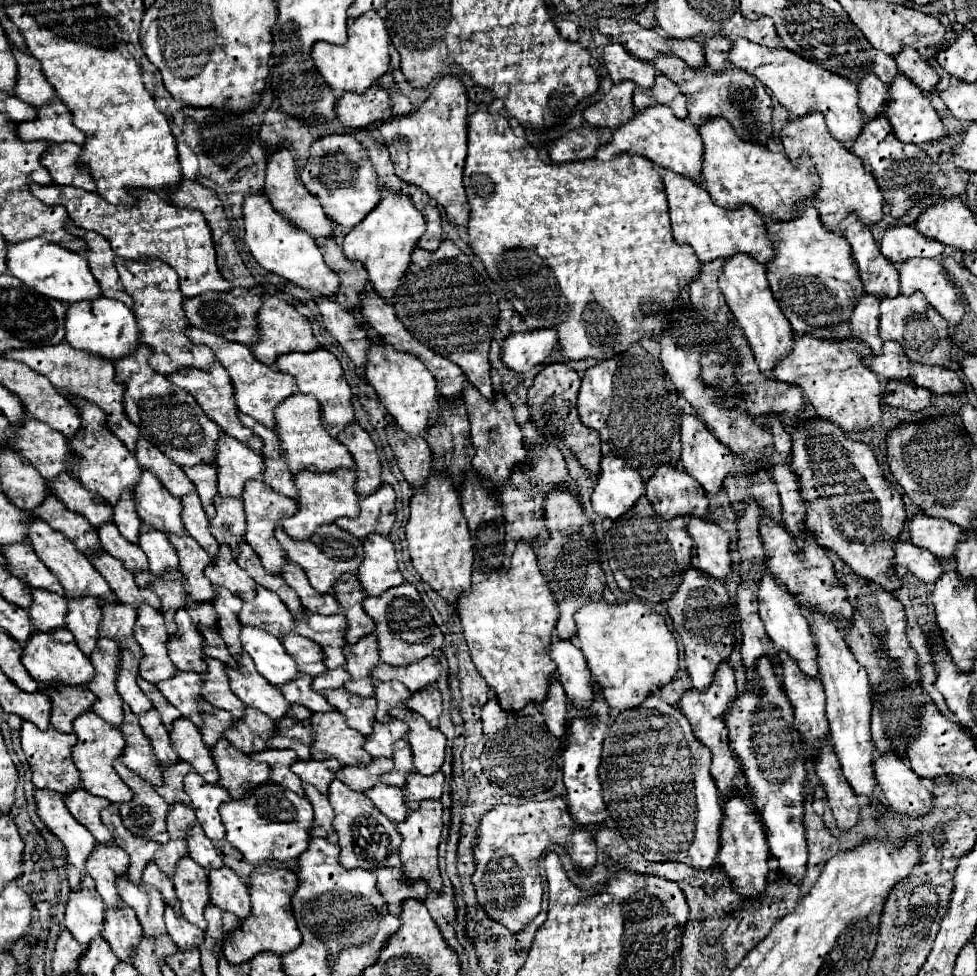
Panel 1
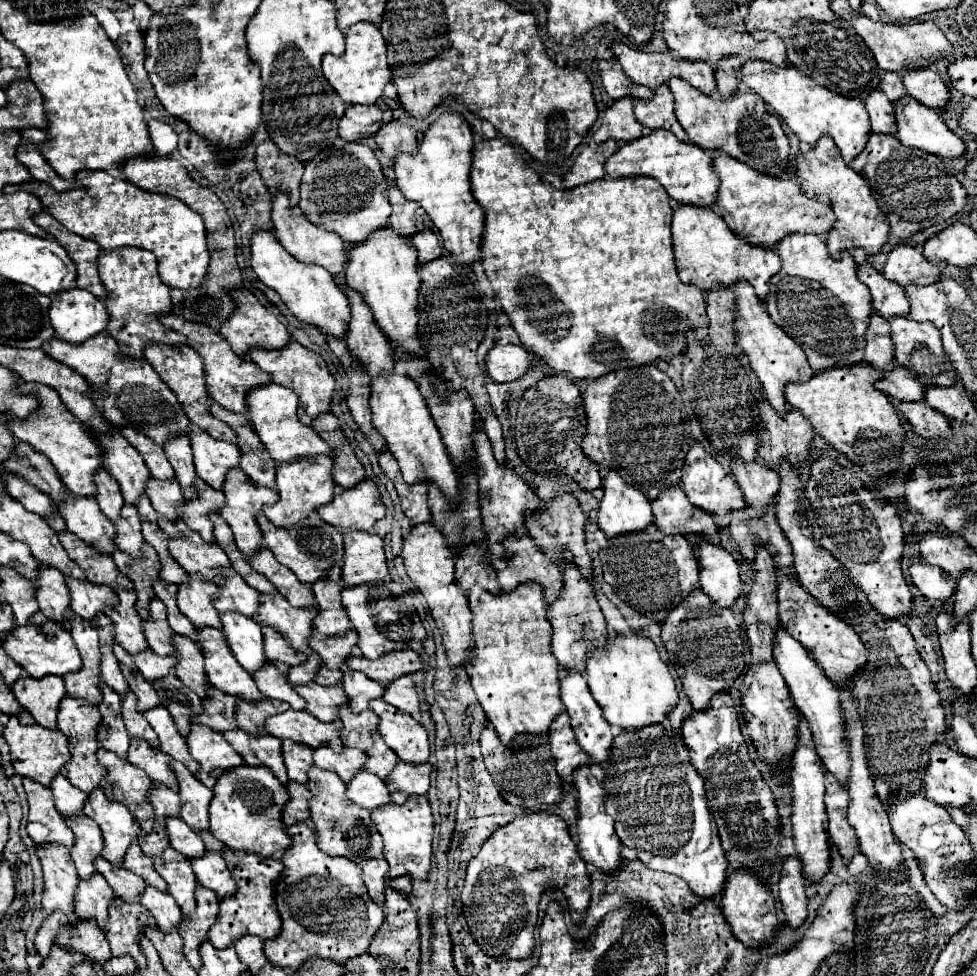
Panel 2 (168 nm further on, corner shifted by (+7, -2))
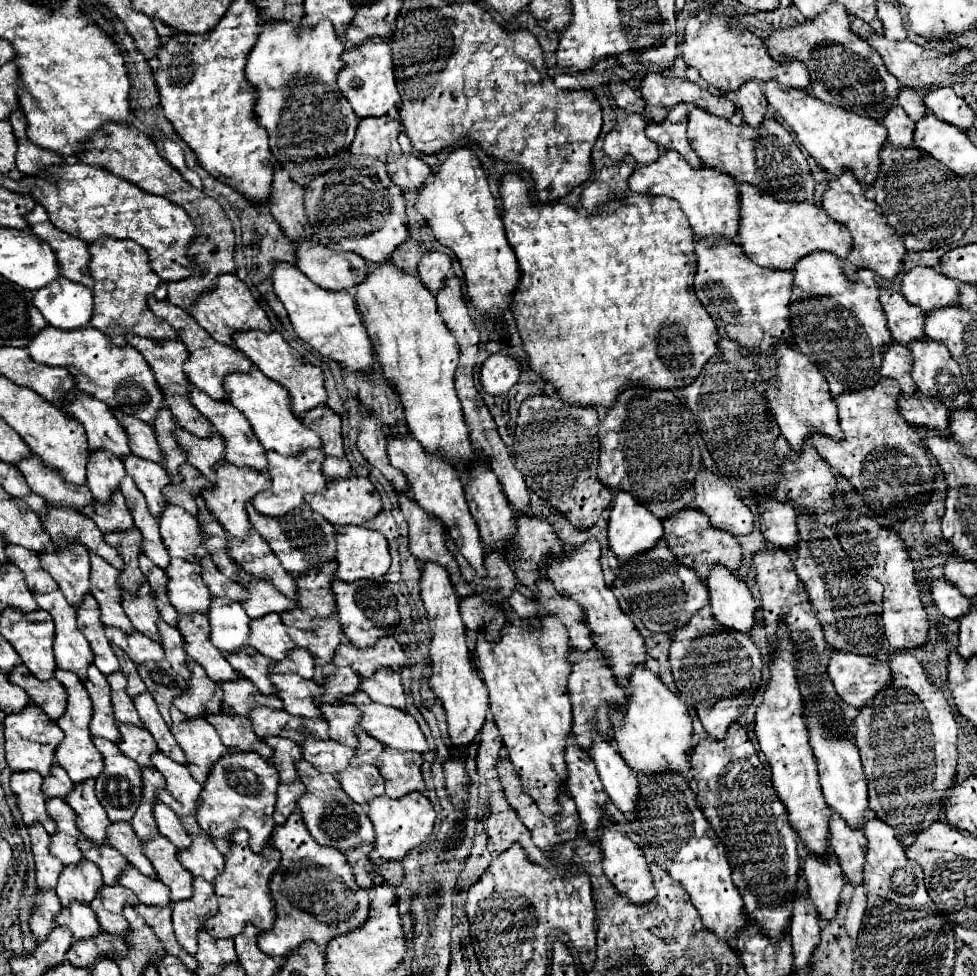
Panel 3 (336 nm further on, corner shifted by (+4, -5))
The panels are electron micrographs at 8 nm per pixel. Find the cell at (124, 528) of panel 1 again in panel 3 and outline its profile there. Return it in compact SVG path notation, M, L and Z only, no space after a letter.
M91 451L87 463L87 487L101 503L107 503L111 493L119 489L119 481L127 475L121 459L107 455L107 451Z

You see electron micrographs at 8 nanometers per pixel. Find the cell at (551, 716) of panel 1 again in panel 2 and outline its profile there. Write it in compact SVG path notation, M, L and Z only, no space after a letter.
M566 712L556 716L556 720L552 722L552 726L548 730L548 738L550 738L552 756L556 760L556 770L562 776L562 780L570 782L572 770L578 768L580 764L586 764L586 760L590 760L590 758L578 746L574 732L572 732L572 726L570 726L570 718Z

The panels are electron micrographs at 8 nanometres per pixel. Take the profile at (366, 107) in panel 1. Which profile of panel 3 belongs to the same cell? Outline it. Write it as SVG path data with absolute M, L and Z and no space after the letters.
M389 115L365 117L359 121L357 135L349 151L353 155L371 155L385 161L389 151L401 153L401 147L397 143L399 133L401 133L401 123Z

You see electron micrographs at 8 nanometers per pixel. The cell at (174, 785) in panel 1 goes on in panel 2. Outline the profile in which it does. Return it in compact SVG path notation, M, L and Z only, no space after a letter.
M132 738L126 760L130 764L134 764L136 768L144 770L154 784L164 784L164 786L168 786L168 788L172 788L176 792L178 782L176 782L176 776L174 776L174 772L170 768L172 758L168 754L164 754L164 752L152 752L152 750L154 748L150 748L144 740Z

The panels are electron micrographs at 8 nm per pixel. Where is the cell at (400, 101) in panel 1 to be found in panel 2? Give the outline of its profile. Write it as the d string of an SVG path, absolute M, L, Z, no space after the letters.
M394 118L378 130L376 144L384 156L394 160L398 152L416 152L416 132L404 120Z

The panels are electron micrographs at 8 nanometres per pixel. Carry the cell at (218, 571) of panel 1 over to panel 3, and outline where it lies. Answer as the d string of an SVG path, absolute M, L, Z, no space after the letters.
M167 505L159 515L161 539L171 557L181 557L191 563L199 563L193 557L193 549L203 545L203 533L195 517L191 517L179 505Z

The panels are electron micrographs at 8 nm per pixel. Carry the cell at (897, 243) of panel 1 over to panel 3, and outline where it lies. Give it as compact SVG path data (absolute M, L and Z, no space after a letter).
M931 267L911 269L903 277L901 291L911 305L921 307L923 311L959 305L959 283L947 279Z

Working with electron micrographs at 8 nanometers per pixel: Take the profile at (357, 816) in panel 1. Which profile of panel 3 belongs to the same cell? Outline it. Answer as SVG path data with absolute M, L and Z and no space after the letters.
M299 759L297 775L299 775L301 783L305 785L305 793L299 797L299 809L303 815L303 823L319 845L329 845L339 851L347 851L347 849L359 845L361 841L365 841L365 843L375 841L375 831L371 827L369 817L365 815L365 807L351 803L351 799L347 799L347 795L343 795L343 789L339 787L335 775L319 773L305 759Z

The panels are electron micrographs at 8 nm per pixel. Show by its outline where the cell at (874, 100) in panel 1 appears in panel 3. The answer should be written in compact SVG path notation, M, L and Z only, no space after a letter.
M895 105L887 117L883 119L883 125L889 131L889 143L893 147L903 147L909 149L913 147L913 131L915 131L915 123L907 117L907 113L903 111L903 107Z

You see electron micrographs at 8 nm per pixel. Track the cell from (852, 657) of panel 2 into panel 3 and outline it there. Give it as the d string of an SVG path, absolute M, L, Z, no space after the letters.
M831 651L827 673L839 697L855 709L871 705L875 693L891 685L891 671L887 663L877 661L875 657Z

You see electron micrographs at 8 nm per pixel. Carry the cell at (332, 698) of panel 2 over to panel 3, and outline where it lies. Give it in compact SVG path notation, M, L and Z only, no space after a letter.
M271 673L271 683L277 687L277 697L283 701L283 709L299 717L321 717L315 699L323 695L323 687L301 679L299 675L275 675Z

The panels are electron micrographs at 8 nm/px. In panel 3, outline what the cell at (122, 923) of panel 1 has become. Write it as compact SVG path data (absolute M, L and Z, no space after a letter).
M83 859L79 867L63 867L63 875L59 875L59 883L55 887L55 893L63 907L71 903L71 899L81 903L91 903L103 885L101 871L95 863Z

